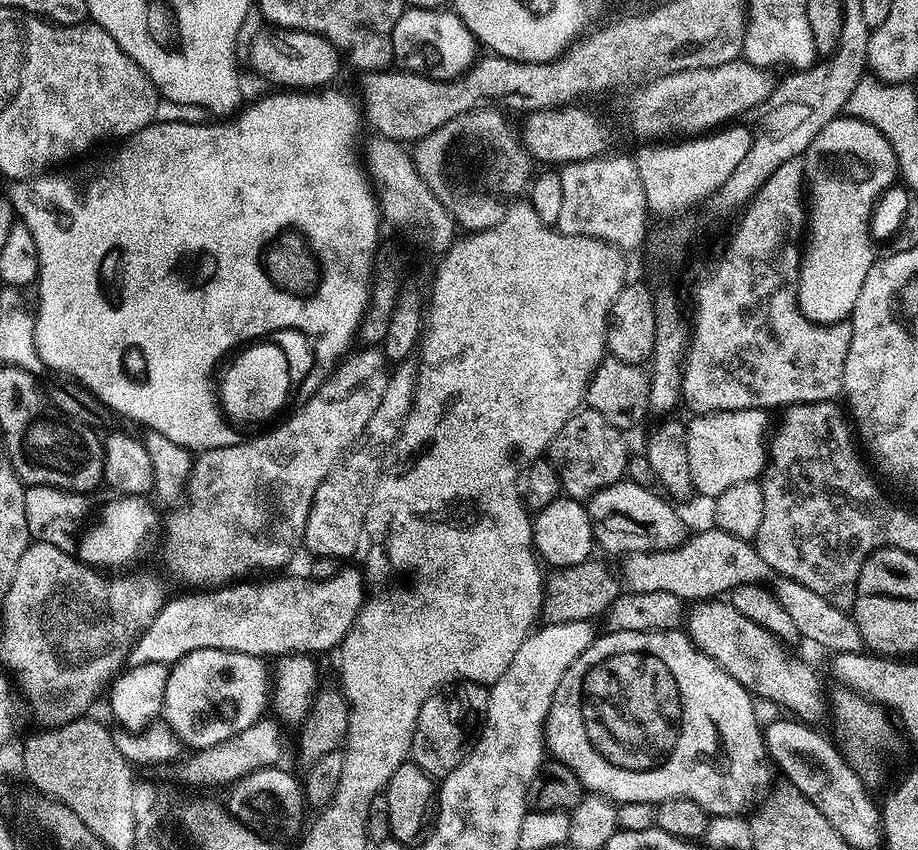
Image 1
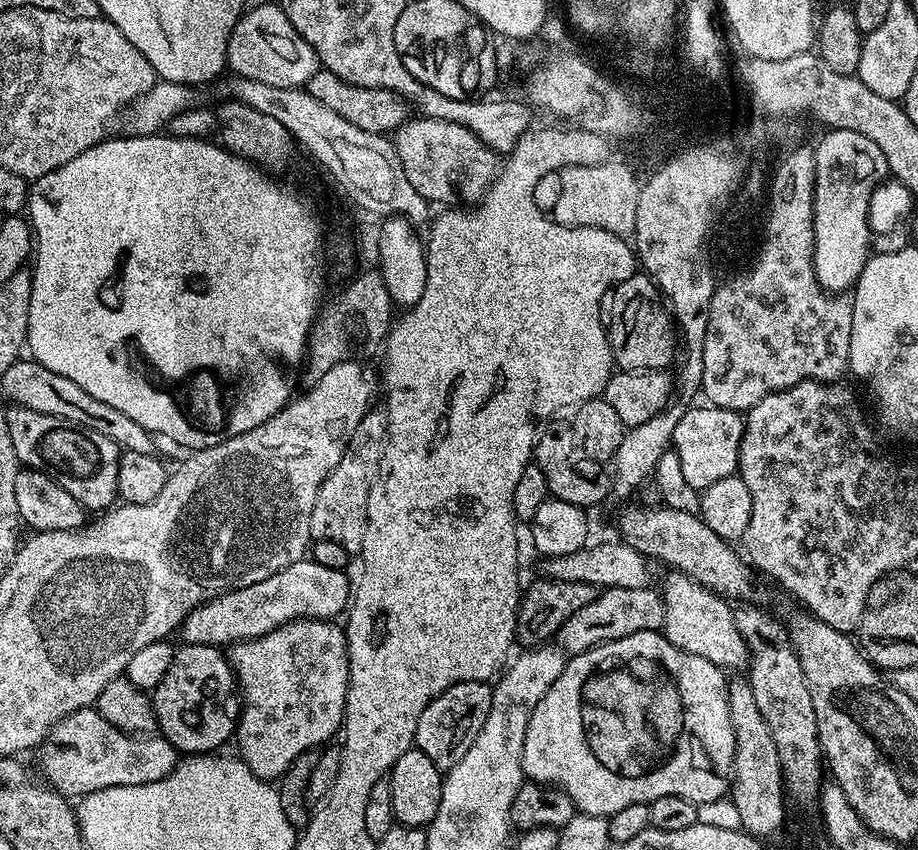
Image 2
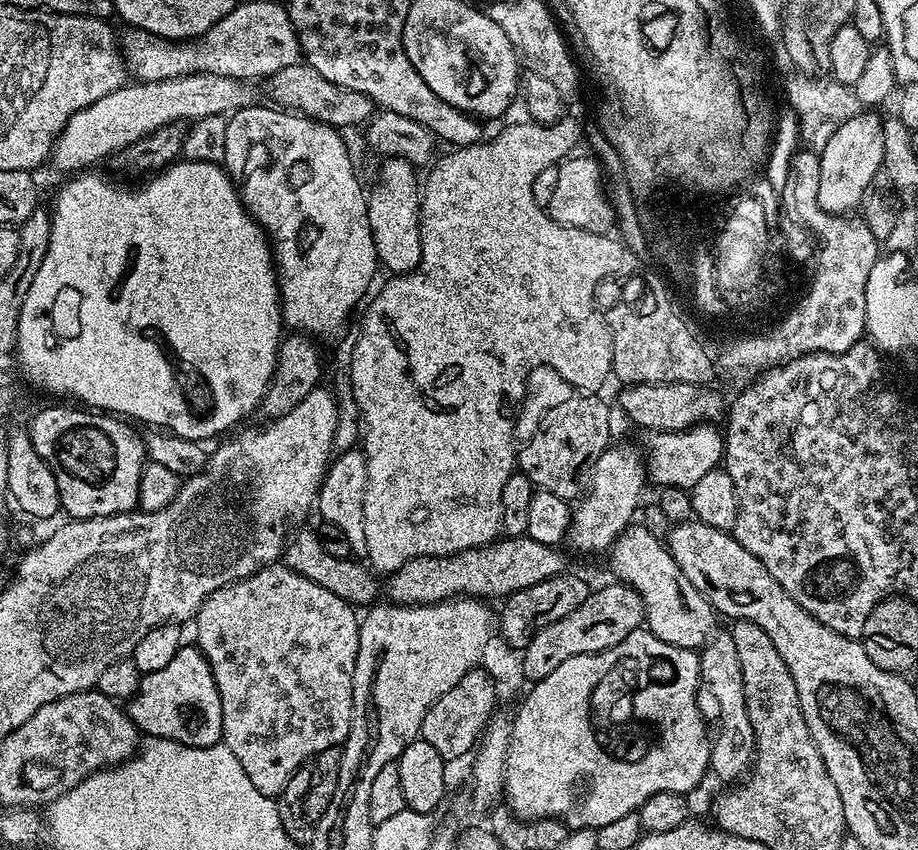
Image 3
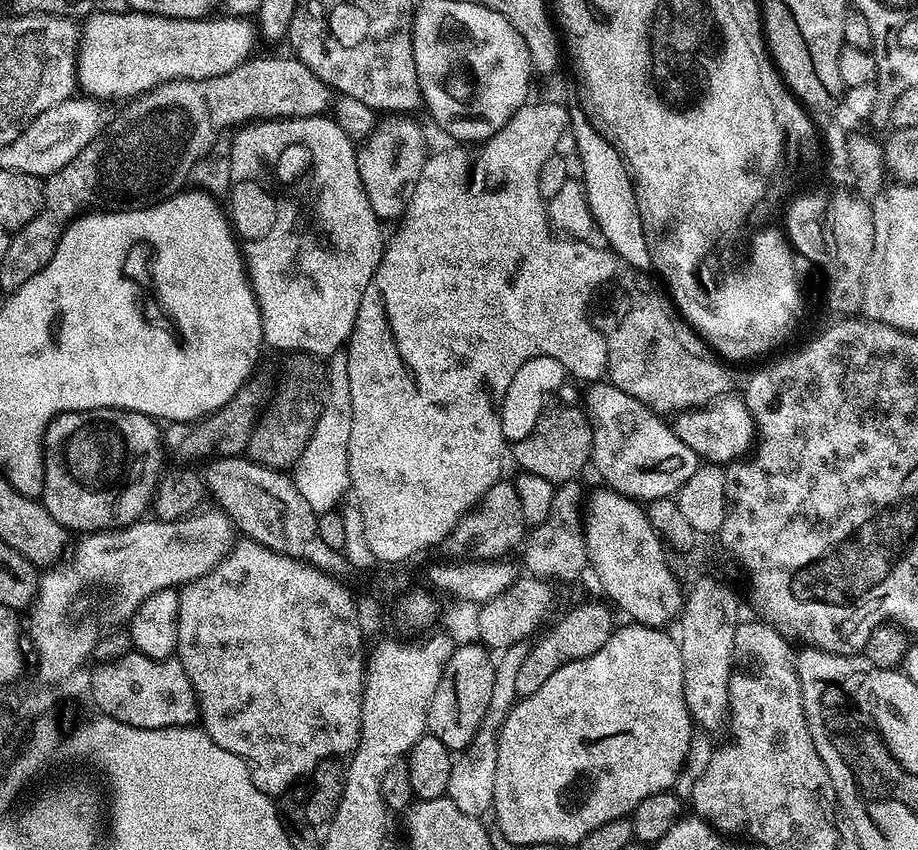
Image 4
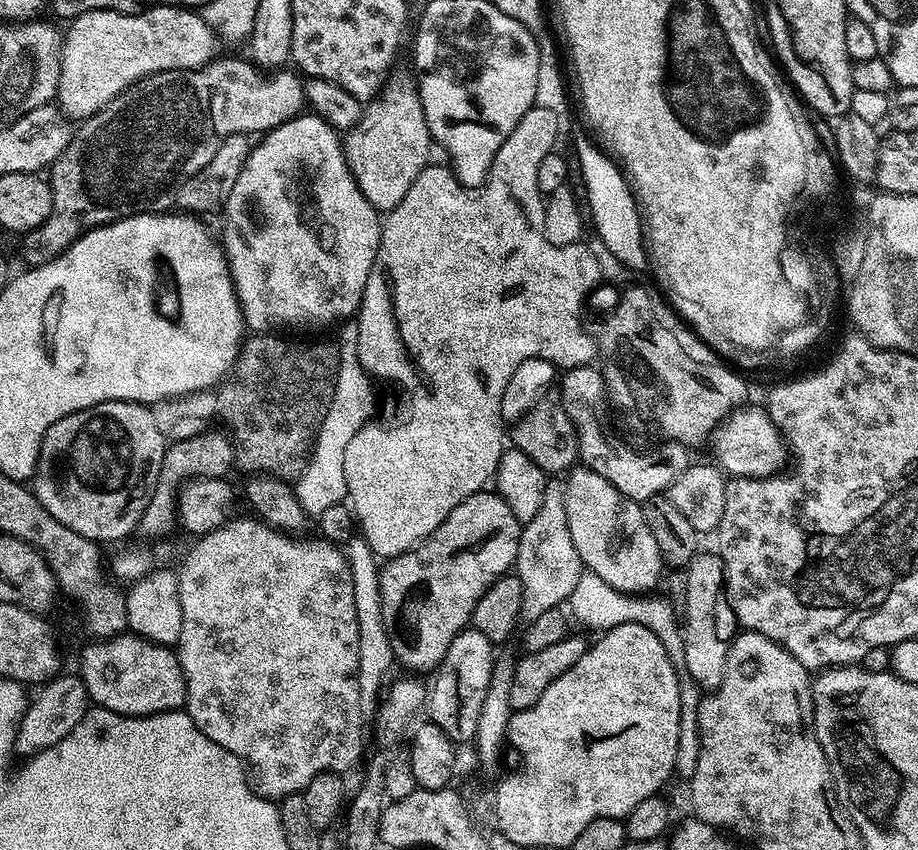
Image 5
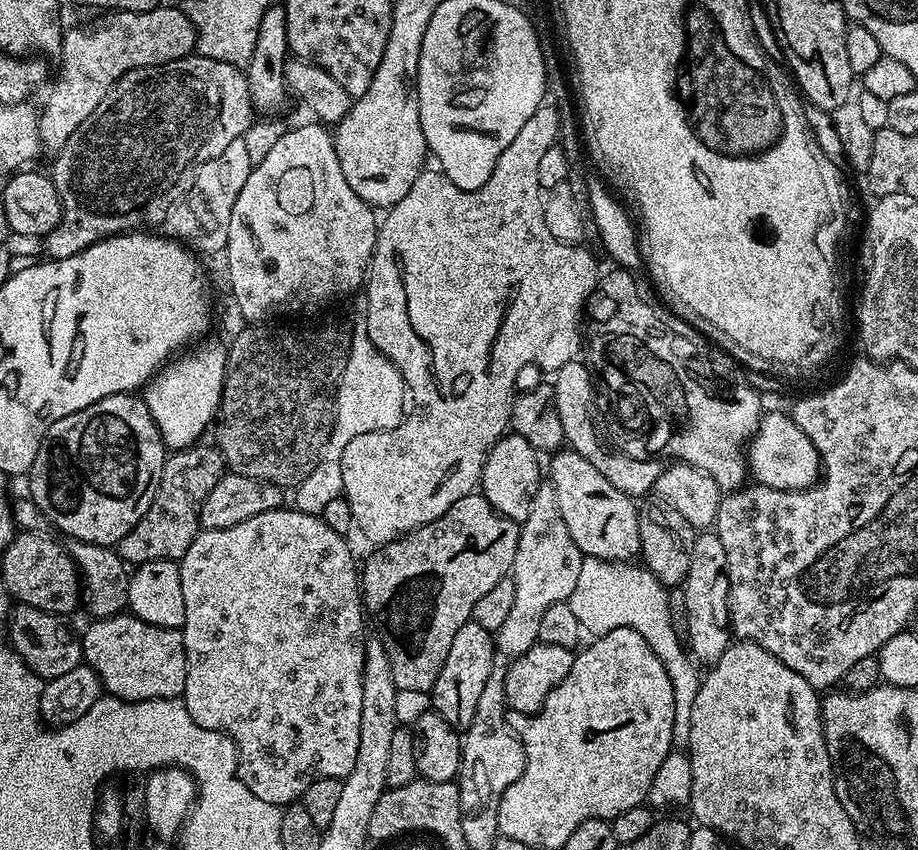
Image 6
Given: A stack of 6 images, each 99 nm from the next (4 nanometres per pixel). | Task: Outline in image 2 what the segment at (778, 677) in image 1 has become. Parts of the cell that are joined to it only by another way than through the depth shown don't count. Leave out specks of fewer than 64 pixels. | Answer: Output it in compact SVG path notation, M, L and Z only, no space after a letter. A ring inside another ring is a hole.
M672 570L668 574L668 581L665 582L664 588L662 587L664 605L666 606L663 635L676 648L686 650L690 654L698 654L698 658L706 658L706 662L714 662L721 670L729 670L728 668L736 668L732 670L743 669L749 658L748 647L742 638L742 634L738 634L738 626L734 626L733 605L725 597L705 588L698 581L692 580L691 577L685 576L680 571Z

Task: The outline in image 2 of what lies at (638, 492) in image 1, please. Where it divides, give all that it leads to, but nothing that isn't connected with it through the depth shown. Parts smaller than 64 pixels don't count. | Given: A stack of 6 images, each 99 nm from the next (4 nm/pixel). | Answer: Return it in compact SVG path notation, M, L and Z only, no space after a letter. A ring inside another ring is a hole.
M630 506L621 512L618 534L624 543L634 546L650 560L662 560L668 564L667 567L684 573L729 601L752 602L757 599L755 571L729 541L720 538L710 526L706 526L698 514L655 507Z

